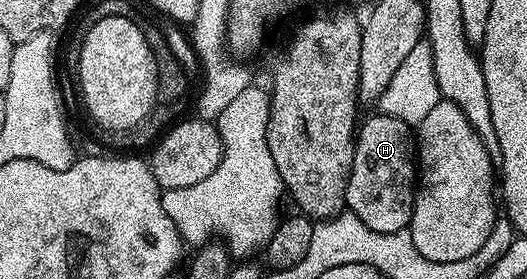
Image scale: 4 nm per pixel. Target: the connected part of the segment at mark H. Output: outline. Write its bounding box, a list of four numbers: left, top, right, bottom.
[346,114,418,232]

